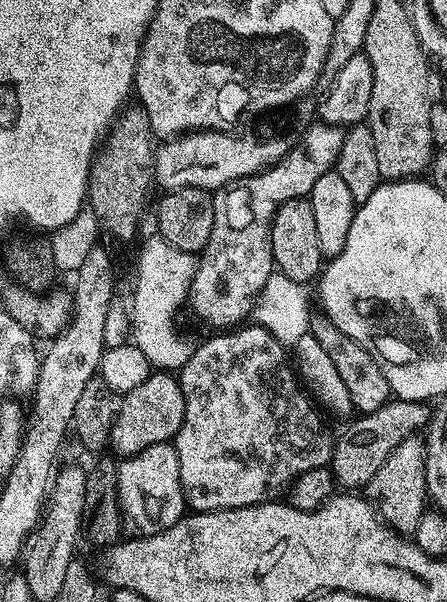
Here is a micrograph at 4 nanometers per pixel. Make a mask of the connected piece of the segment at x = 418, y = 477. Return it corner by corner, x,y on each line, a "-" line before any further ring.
421,438
406,439
388,454
380,469
364,486
364,495
372,504
377,516
389,530
402,537
413,536
420,525
427,506
426,497
426,444

